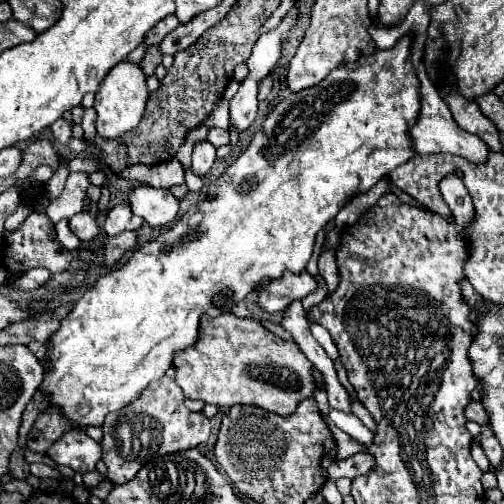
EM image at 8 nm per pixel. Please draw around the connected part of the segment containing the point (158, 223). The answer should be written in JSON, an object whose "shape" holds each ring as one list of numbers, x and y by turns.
{"shape":[[142,185,130,191,130,207,150,227,164,227,174,223,180,203,168,189]]}

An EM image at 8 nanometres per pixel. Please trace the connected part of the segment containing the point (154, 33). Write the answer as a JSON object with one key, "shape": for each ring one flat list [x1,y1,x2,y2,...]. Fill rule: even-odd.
{"shape":[[168,15,166,19,162,19,160,23,156,23,154,27,152,27,152,31,148,31,148,35,144,37,144,41,148,43,148,45,154,45,154,43,160,43,172,29,176,29,178,27,178,19,176,19,176,15]]}

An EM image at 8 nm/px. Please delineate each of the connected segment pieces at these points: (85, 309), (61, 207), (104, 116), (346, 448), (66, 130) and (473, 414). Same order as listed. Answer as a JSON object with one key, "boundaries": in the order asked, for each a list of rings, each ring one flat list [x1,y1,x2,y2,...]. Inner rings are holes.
{"boundaries":[[[406,33,392,49,378,49,372,55,364,55,354,63,340,65,320,85,304,89,300,93,292,93,290,97,280,101,276,105,276,109,266,117,262,127,256,131,248,149,210,185,208,197,204,201,200,201,196,207,190,207,166,233,162,233,154,241,142,245,126,265,100,277,96,281,96,285,84,293,84,297,74,305,74,309,66,315,66,319,62,319,60,329,52,335,50,361,52,361,54,369,46,373,46,377,40,385,40,389,50,395,52,405,58,407,62,411,62,415,66,415,74,423,74,427,86,429,88,425,102,425,106,413,126,407,140,395,140,391,148,383,160,379,170,369,174,355,178,351,184,351,186,347,192,347,198,341,202,315,218,317,218,315,230,313,232,311,230,307,240,303,250,291,254,291,258,285,262,285,262,281,272,281,272,279,280,277,284,271,302,273,314,253,316,235,322,229,326,229,326,225,336,217,336,211,342,205,346,205,348,201,352,201,352,197,372,189,392,169,396,169,398,165,406,163,408,159,412,159,416,155,412,139,410,139,410,129,416,125,416,119,420,113,420,79,416,77,416,65,410,59,410,49,414,43,412,37,414,35]],[[70,173,62,195,58,199,50,201,46,213,54,223,60,221,60,219,70,219,72,215,84,211,88,183,84,179,76,179,78,175,82,175,82,173]],[[132,61,118,63,96,93,96,103,94,103,94,109,98,113,96,131,108,139,116,139,132,131,142,119,146,101,148,101,148,87,146,87,146,75,144,71,140,71,140,65]],[[326,419,326,423,328,423,328,427,332,429,332,433,334,433,334,437,336,437,336,445,338,445,338,455,336,455,336,459,346,459,346,457,350,457,350,455,354,455,354,453,366,451,364,445,360,445,360,443,354,441,354,439,350,439,350,435,344,433,342,429,338,429,330,419]],[[58,119,54,125,52,125,52,135,58,143,68,143,68,139,72,137,72,127,68,121,64,119]],[[472,401,465,409,465,415,469,421,475,421,480,425,488,424,488,415,480,401]]]}

